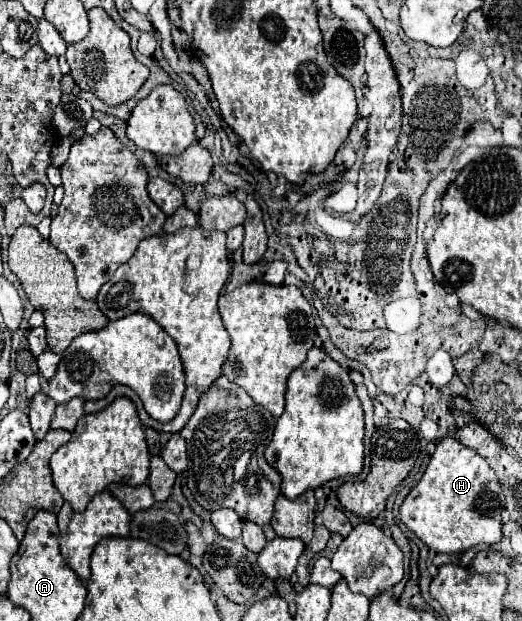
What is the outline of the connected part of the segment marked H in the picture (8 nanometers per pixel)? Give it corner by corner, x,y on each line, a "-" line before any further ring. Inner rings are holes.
445,436
427,464
423,478
411,488
401,504
401,522
435,552
459,554
477,544
501,540
501,510
505,498
501,484
489,464
473,448

